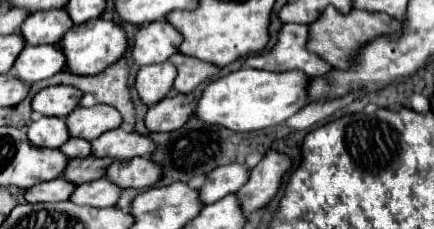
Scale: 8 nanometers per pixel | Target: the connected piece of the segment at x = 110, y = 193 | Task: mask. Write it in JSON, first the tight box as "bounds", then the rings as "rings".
{"bounds":[71,177,123,207],"rings":[[[103,177],[91,183],[79,185],[71,195],[71,201],[77,205],[89,205],[89,207],[111,207],[111,205],[117,205],[121,191],[123,191],[121,187],[115,187],[115,183]]]}

